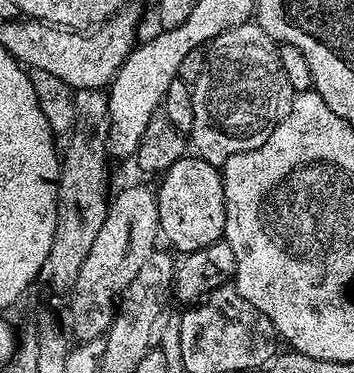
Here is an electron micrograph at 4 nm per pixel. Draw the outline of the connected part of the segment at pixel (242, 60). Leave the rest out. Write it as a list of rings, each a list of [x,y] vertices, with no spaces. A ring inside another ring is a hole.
[[[249,20],[240,26],[222,32],[207,47],[202,76],[192,86],[192,103],[194,104],[194,124],[190,131],[190,146],[197,155],[205,158],[211,166],[223,167],[230,156],[238,156],[242,152],[250,152],[262,148],[266,140],[270,140],[270,132],[286,120],[286,112],[290,112],[294,91],[290,80],[286,80],[286,72],[282,68],[282,60],[278,44],[255,21]]]

